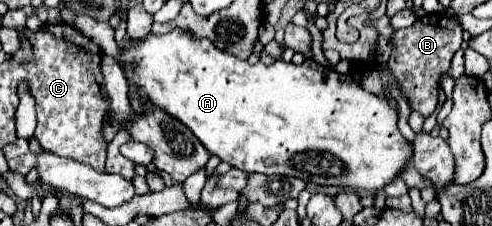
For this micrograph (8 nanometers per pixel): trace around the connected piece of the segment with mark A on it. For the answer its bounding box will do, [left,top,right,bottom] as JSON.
[121,29,411,191]

